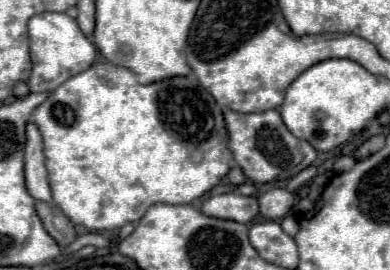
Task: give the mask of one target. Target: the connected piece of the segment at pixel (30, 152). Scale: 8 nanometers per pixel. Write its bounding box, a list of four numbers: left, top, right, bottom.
[25,125,51,203]

